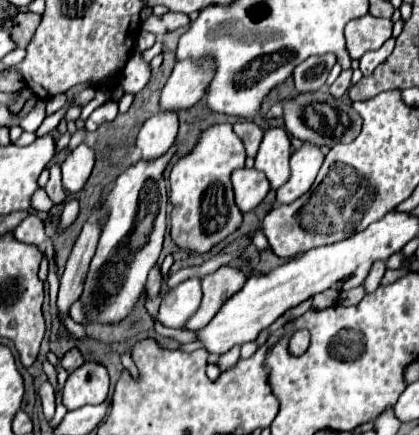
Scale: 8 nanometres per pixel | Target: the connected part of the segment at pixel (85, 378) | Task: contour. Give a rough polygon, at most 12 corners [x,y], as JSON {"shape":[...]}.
{"shape":[[86,361],[62,389],[68,411],[106,399],[110,375],[104,363]]}

